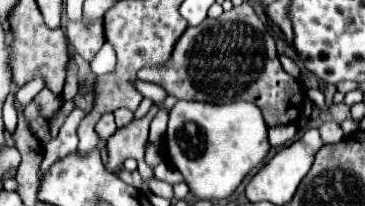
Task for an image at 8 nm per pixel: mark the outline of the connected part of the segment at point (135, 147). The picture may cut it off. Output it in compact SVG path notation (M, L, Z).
M154 104L144 117L130 122L126 128L116 130L116 134L108 140L106 172L118 176L126 158L134 158L138 164L146 164L144 144L148 142L150 124L158 111L159 106Z

